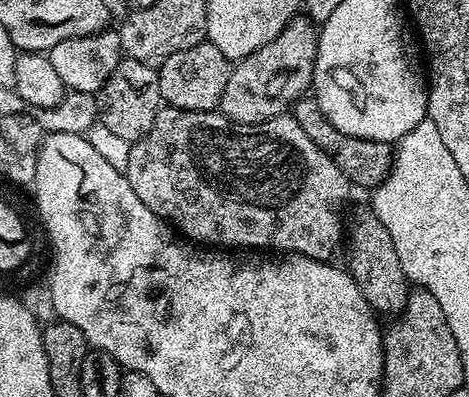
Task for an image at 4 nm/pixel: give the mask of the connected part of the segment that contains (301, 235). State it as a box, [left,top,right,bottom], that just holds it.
[125,105,347,262]

